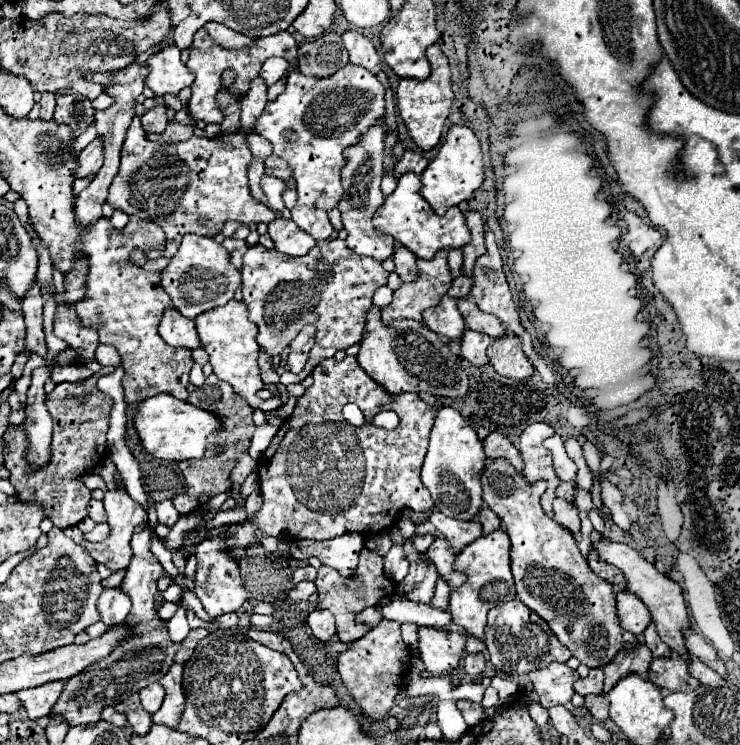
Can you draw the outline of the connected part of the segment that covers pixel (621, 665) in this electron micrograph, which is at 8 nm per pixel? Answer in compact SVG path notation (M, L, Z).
M638 644L630 650L622 650L608 666L602 668L606 674L604 694L608 694L612 690L612 684L616 684L616 680L620 680L620 676L638 674L638 676L646 678L650 662L652 662L652 654L644 644Z

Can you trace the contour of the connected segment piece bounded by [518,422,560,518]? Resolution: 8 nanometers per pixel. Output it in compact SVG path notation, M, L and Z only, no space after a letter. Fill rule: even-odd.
M538 422L538 424L530 424L522 436L518 438L518 450L522 454L522 460L524 460L524 478L528 480L528 484L536 484L538 480L546 480L548 482L548 488L546 492L542 494L540 498L540 504L544 508L544 512L554 518L554 512L552 512L552 500L556 498L556 486L560 484L560 478L556 476L554 468L552 468L552 454L550 450L544 448L544 440L554 436L554 430L544 424L544 422Z

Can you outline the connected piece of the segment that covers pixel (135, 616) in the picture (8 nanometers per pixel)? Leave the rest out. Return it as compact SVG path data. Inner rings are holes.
M148 528L132 536L132 550L134 550L134 558L120 586L122 592L126 592L132 600L132 608L126 620L128 638L122 640L122 644L118 644L110 652L104 664L92 664L66 682L64 692L52 706L50 714L62 714L70 726L98 722L106 706L116 706L128 700L128 696L146 688L148 684L158 682L160 676L164 676L164 672L168 672L168 668L174 664L174 656L180 650L180 642L170 640L166 622L158 616L154 608L154 596L158 592L156 582L160 574L164 572L164 568L150 552L150 530Z

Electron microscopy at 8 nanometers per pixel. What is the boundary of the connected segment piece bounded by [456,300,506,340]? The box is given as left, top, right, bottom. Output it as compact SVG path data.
M458 300L456 304L458 304L460 314L464 316L466 326L468 326L470 330L482 332L482 334L490 336L492 340L502 338L502 336L506 334L504 324L500 324L500 320L496 320L496 316L486 314L486 312L482 312L480 308L476 308L476 304L474 304L472 300Z

